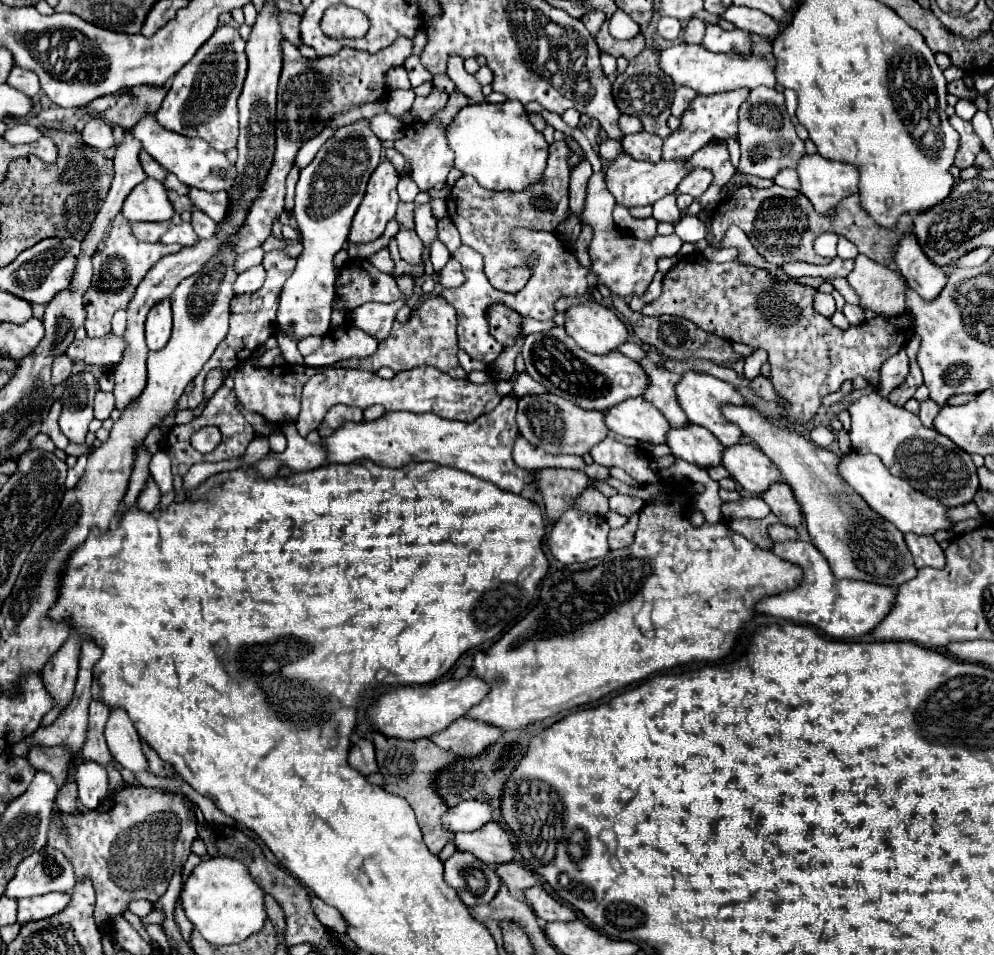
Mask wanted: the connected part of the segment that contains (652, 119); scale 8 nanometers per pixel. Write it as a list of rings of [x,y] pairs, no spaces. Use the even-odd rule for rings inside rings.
[[[644,48],[644,52],[640,56],[636,56],[636,60],[630,60],[626,72],[616,76],[612,90],[614,90],[614,100],[622,114],[638,116],[642,120],[646,132],[652,132],[652,134],[658,134],[660,138],[664,138],[664,136],[672,134],[672,130],[666,126],[666,120],[670,116],[670,106],[674,100],[676,86],[674,86],[672,78],[668,80],[668,76],[664,76],[664,72],[658,64],[658,58],[660,58],[658,48]]]

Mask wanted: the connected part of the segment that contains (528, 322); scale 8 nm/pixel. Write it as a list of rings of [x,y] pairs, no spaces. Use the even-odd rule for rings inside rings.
[[[524,318],[524,334],[532,334],[532,332],[546,332],[550,328],[554,328],[554,320],[546,320],[546,322],[538,322],[532,318]]]

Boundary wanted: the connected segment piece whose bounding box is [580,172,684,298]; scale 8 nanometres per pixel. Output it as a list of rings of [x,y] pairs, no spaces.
[[[604,172],[592,174],[588,182],[588,196],[586,196],[586,206],[580,216],[582,222],[588,222],[594,228],[594,238],[590,242],[590,256],[592,256],[592,272],[598,276],[600,284],[606,284],[612,294],[618,294],[622,298],[626,296],[640,296],[646,292],[648,284],[652,282],[656,274],[656,262],[662,256],[676,256],[678,250],[682,248],[682,240],[676,234],[670,236],[656,236],[654,240],[638,240],[622,230],[616,228],[612,220],[612,210],[614,210],[614,196],[608,192],[606,182],[604,182]]]

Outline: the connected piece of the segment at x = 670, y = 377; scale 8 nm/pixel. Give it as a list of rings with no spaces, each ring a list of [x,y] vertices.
[[[648,358],[642,360],[640,364],[648,372],[648,380],[650,380],[644,398],[664,412],[664,416],[668,418],[672,428],[688,426],[690,420],[686,418],[684,410],[680,408],[680,404],[676,400],[676,392],[674,392],[674,386],[676,386],[676,382],[680,382],[682,376],[668,372],[664,366],[660,366]]]

